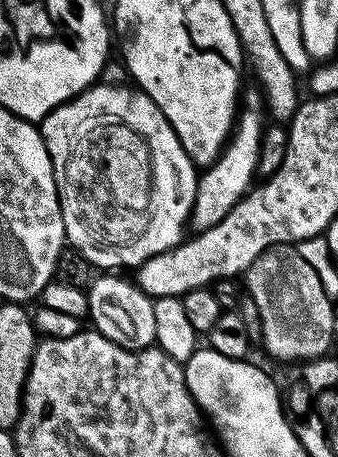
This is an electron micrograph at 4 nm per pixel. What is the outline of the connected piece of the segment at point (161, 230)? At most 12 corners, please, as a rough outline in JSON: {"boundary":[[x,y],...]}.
{"boundary":[[154,112],[150,166],[157,159],[160,226],[110,272],[138,268],[187,233],[200,177],[166,117]]}

